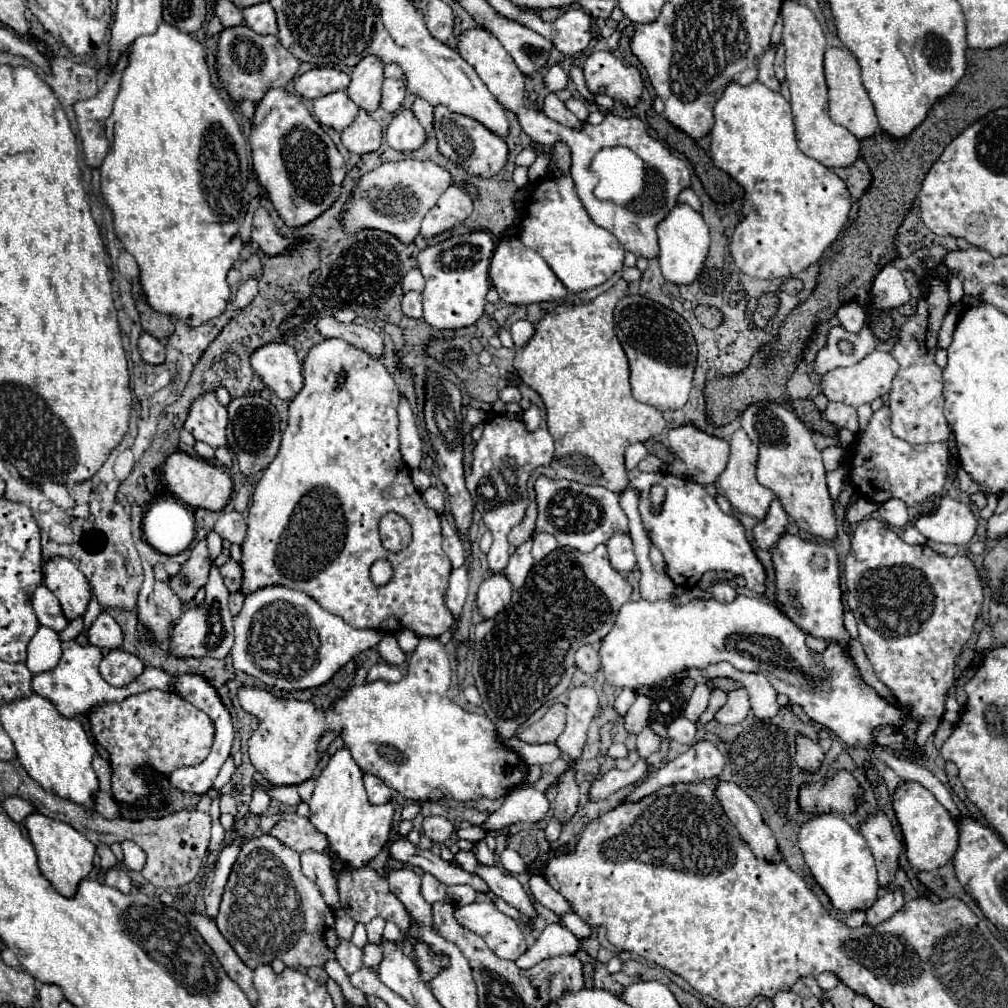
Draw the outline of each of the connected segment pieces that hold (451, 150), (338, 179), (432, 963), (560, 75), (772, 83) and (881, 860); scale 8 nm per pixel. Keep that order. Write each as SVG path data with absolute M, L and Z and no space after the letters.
M445 106L435 108L435 138L439 142L439 150L449 156L453 162L461 164L467 172L483 178L495 176L507 162L507 142L505 138L497 136L489 128L485 128L481 122L455 114Z
M269 90L257 104L251 130L253 168L275 210L289 226L303 226L323 214L341 194L345 162L329 134L313 120L303 100L287 90Z
M413 940L413 950L419 966L419 976L425 984L429 984L433 976L437 976L443 968L449 966L449 958L441 952L433 952L423 940Z
M551 66L543 76L543 84L549 92L559 92L567 86L567 72L561 66Z
M771 46L759 60L759 82L765 84L767 88L779 92L781 84L775 78L775 70L773 70L773 58L775 58L775 46Z
M877 814L871 820L865 820L861 824L861 834L867 840L867 846L875 858L879 884L887 888L899 870L899 854L903 846L893 834L891 822L885 814Z

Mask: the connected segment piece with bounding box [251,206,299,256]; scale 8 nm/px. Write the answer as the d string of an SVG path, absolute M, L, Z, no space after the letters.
M259 206L253 216L251 238L253 238L253 242L259 244L259 250L265 256L279 256L279 254L287 252L289 246L299 244L299 238L287 238L277 232L275 220L271 218L271 214L263 206Z

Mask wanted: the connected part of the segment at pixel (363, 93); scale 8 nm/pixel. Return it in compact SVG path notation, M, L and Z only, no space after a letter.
M365 56L351 72L351 84L347 86L349 98L369 114L373 114L381 100L383 62L377 56Z

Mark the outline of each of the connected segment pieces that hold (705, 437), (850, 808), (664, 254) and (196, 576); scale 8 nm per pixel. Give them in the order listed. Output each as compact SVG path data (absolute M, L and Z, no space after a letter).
M683 424L669 430L669 448L687 464L687 476L701 486L713 484L729 460L729 442Z
M835 770L833 778L827 778L817 784L805 784L797 802L803 812L813 816L829 812L855 812L857 800L863 796L863 788L849 770Z
M681 204L673 208L673 212L657 226L659 236L659 266L663 272L663 278L673 284L693 284L697 276L701 274L701 268L705 266L707 252L709 252L709 228L699 212L695 212L691 206Z
M199 540L189 556L189 560L183 564L181 574L173 576L169 580L173 592L183 600L191 602L195 592L205 586L209 574L209 552L207 552L207 542Z

